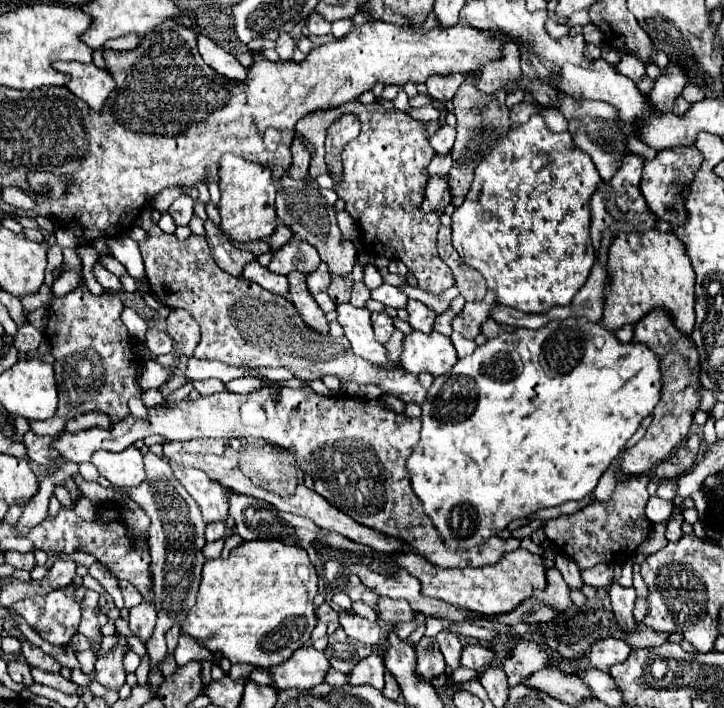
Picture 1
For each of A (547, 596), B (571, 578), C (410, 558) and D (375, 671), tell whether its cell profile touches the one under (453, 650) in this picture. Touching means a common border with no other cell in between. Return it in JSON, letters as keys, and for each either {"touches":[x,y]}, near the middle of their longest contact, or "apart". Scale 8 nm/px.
{"A":"apart","B":"apart","C":"apart","D":"apart"}

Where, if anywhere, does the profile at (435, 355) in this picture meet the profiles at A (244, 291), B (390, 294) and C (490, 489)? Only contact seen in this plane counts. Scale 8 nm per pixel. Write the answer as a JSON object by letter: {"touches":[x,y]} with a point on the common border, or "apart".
{"A":{"touches":[406,370]},"B":"apart","C":{"touches":[446,372]}}

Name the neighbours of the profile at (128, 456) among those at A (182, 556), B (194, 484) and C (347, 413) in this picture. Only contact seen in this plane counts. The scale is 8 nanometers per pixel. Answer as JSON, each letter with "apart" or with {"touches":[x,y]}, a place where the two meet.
{"A":{"touches":[139,483]},"B":"apart","C":{"touches":[110,451]}}

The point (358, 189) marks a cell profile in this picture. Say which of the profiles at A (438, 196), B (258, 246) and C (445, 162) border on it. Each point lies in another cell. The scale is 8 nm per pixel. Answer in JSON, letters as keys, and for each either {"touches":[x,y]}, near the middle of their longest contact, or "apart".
{"A":{"touches":[424,200]},"B":"apart","C":{"touches":[428,165]}}

